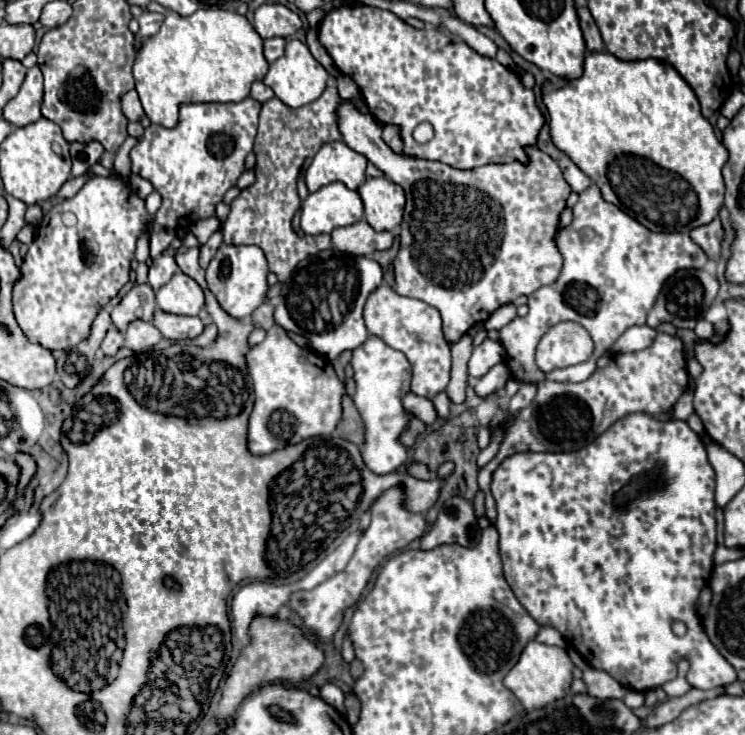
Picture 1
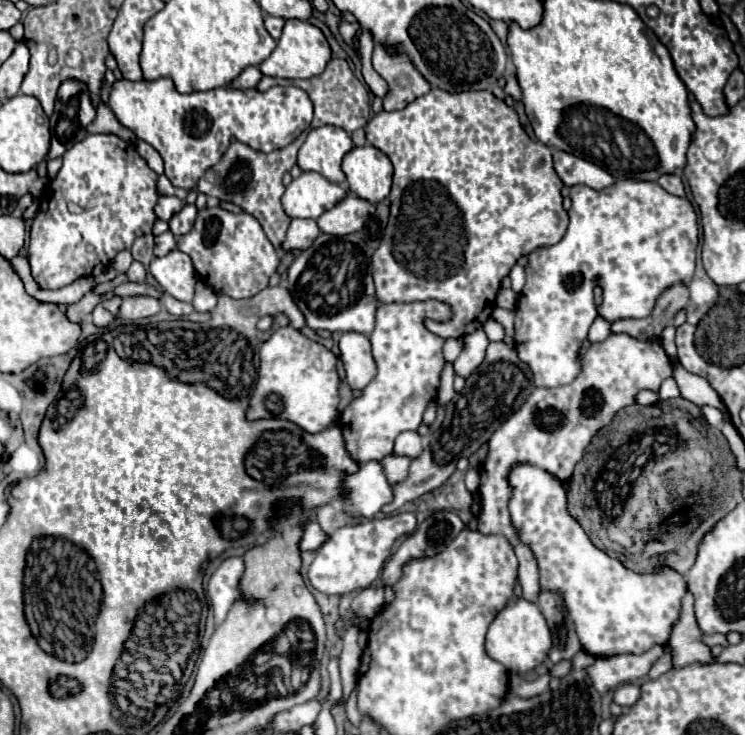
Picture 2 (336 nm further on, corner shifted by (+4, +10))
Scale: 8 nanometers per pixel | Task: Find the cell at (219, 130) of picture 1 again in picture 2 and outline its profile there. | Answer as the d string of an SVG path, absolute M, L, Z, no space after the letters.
M167 77L135 83L125 79L115 81L109 107L121 125L159 151L167 179L183 189L193 189L203 173L221 161L231 139L249 145L253 151L271 153L293 143L313 121L313 103L297 87L277 85L265 93L257 89L219 87L183 95Z

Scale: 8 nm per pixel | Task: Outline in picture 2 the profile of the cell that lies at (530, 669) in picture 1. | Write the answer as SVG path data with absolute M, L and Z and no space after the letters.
M515 599L509 607L505 607L495 617L495 621L489 625L487 641L485 641L487 655L493 661L507 667L507 671L511 671L511 673L533 671L549 657L551 647L553 647L551 631L547 627L543 613L539 611L539 607L535 603L529 603L525 599Z

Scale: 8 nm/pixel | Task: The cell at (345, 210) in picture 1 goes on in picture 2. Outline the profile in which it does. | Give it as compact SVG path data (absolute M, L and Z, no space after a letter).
M301 173L293 179L283 195L283 209L289 217L317 219L347 197L343 185L327 181L319 173Z

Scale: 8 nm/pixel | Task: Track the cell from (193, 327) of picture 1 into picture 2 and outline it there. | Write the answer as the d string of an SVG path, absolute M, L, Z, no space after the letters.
M123 283L119 287L115 287L115 295L119 297L137 297L137 295L145 295L145 297L155 297L155 299L161 299L163 297L163 291L147 285L147 283Z

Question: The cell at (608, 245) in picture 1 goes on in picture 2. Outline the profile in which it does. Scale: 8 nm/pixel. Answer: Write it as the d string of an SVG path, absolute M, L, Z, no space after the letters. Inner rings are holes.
M615 181L601 191L575 185L571 187L571 201L571 223L565 237L557 245L537 249L527 257L527 283L515 307L515 349L519 359L529 365L537 387L561 387L581 373L579 351L597 315L611 321L647 317L667 287L679 281L689 283L695 271L699 225L697 213L687 199L673 197L661 185L649 185L649 181ZM595 287L603 291L601 307L595 305Z

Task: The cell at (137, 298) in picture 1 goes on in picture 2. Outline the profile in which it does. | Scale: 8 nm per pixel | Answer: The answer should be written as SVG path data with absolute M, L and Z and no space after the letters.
M133 261L133 265L127 269L127 279L137 283L137 281L145 281L145 267L137 261Z

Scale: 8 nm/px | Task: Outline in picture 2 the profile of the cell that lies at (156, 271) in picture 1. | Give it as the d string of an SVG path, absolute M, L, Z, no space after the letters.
M165 231L163 235L155 237L155 255L157 257L165 257L169 251L173 251L177 247L177 241L173 237L173 233Z

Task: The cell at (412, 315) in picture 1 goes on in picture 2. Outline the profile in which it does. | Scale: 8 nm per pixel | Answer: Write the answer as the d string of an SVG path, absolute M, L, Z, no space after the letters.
M439 301L379 303L375 329L369 337L373 345L373 357L377 361L377 375L363 389L363 395L347 405L339 421L345 447L357 463L379 461L385 457L385 453L391 453L395 437L403 431L417 429L427 403L437 399L439 375L445 365L445 339L429 333L423 321L445 321L445 317L449 317L449 307Z

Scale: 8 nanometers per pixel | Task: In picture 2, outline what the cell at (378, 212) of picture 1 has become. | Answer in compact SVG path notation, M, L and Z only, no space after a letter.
M365 145L353 147L343 159L347 187L369 203L381 203L391 191L393 165L385 153Z

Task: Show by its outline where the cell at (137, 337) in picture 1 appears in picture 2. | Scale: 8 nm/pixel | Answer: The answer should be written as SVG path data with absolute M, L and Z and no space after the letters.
M125 297L119 309L121 319L145 319L161 311L161 303L153 297Z

